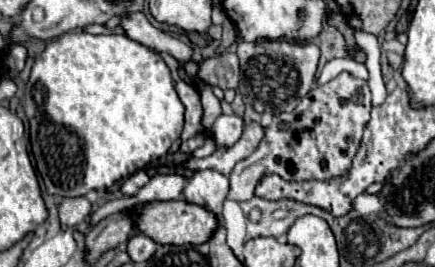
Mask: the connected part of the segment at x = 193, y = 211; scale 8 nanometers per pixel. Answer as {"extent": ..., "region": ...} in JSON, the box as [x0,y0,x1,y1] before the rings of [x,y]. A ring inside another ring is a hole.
{"extent":[138,199,218,245],"region":[[[184,199],[152,201],[142,209],[138,217],[138,229],[160,245],[184,245],[184,243],[200,245],[200,243],[206,243],[206,239],[210,239],[216,227],[218,227],[218,215],[214,215],[212,211],[206,211],[200,205],[186,203]]]}

